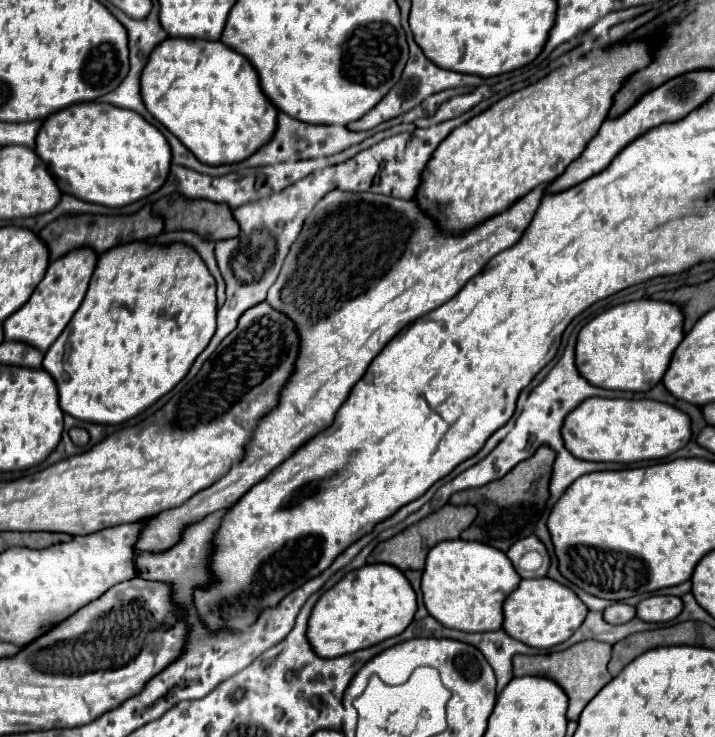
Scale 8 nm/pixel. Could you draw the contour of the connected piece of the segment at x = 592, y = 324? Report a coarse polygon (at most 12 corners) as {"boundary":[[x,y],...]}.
{"boundary":[[658,300],[618,304],[576,340],[576,368],[606,390],[648,392],[682,342]]}

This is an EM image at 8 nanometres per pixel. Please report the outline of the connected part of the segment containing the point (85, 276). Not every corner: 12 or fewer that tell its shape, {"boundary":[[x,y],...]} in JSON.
{"boundary":[[98,254],[54,260],[4,338],[46,352],[82,304]]}

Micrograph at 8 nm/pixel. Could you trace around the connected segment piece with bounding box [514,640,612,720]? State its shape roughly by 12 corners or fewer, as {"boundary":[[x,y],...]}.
{"boundary":[[612,646],[514,656],[514,676],[544,676],[566,692],[568,720],[612,676]]}

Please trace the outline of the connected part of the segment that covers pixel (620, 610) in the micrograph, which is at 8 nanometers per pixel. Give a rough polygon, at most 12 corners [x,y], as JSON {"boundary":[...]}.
{"boundary":[[612,604],[602,612],[610,624],[624,624],[636,616],[628,604]]}

